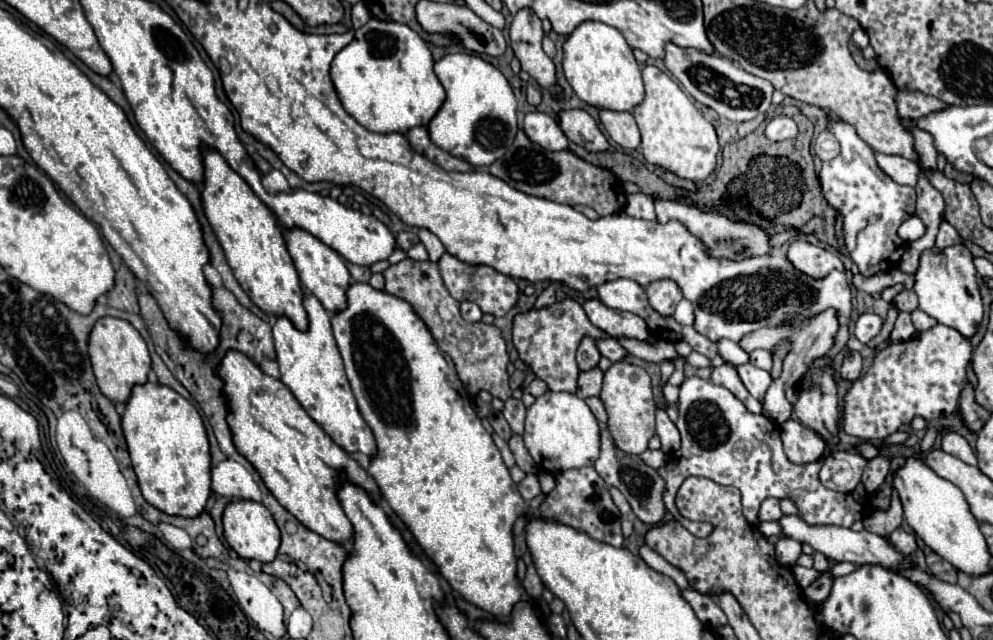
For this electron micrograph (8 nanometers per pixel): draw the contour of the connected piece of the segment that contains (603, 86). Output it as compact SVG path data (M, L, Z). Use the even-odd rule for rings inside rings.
M600 21L580 23L564 41L564 75L576 95L592 107L604 107L614 111L632 111L642 101L644 83L640 65L632 55L632 47L622 33Z

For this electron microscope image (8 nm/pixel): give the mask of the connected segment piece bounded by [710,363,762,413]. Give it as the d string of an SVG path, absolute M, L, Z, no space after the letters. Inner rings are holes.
M724 363L724 365L720 365L720 367L714 367L714 369L712 369L712 375L710 375L710 381L716 383L716 385L722 385L722 387L726 387L726 389L730 389L752 413L762 413L762 403L760 403L758 399L754 399L754 397L746 391L746 387L744 387L744 383L740 381L734 365Z

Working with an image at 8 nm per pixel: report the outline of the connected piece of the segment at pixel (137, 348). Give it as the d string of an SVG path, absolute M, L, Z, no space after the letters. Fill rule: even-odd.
M100 317L88 335L88 355L92 361L98 387L110 401L126 403L132 387L148 381L146 375L150 371L150 355L148 355L146 341L124 319Z

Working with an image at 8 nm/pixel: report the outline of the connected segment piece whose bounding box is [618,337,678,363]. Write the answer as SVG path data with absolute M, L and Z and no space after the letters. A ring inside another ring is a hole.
M620 337L618 343L632 355L646 359L646 361L656 361L662 363L666 359L676 359L678 353L674 351L674 345L670 341L658 341L656 345L648 345L644 341L638 339L628 339L628 337Z

